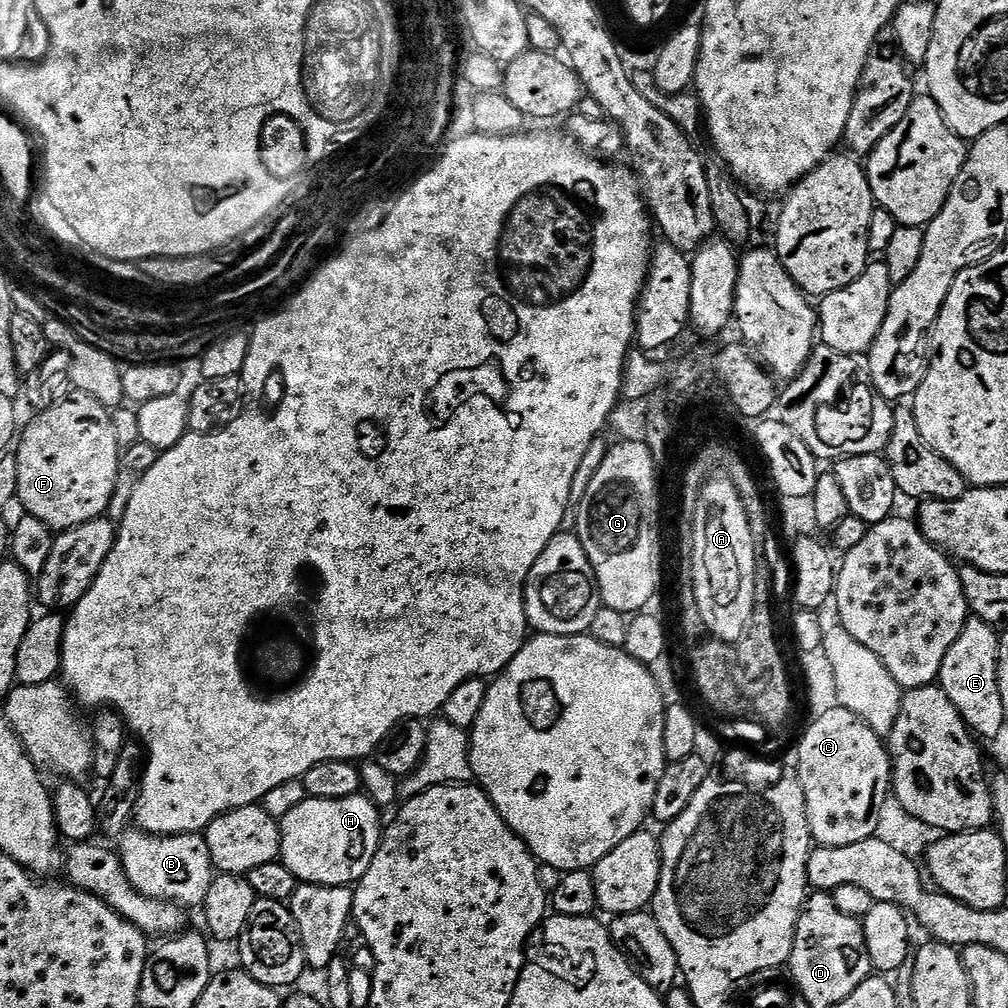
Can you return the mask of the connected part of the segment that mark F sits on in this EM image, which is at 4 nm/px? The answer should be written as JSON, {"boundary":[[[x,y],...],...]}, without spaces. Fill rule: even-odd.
{"boundary":[[[83,394],[73,395],[56,404],[47,405],[28,425],[23,425],[14,448],[18,462],[18,490],[16,500],[27,515],[38,518],[53,533],[59,534],[68,528],[82,526],[82,522],[96,520],[105,515],[110,498],[116,489],[116,480],[121,474],[122,449],[118,438],[114,438],[112,414],[94,398]]]}

